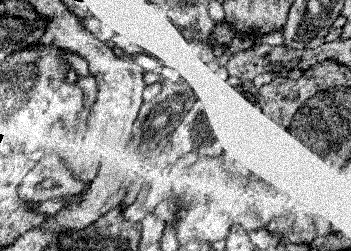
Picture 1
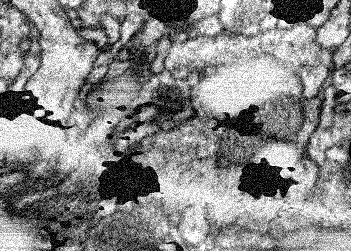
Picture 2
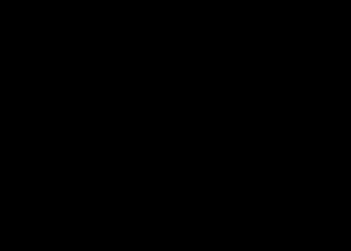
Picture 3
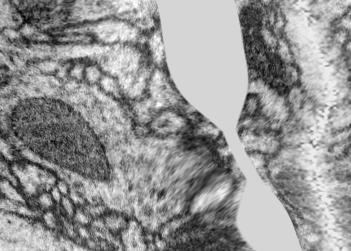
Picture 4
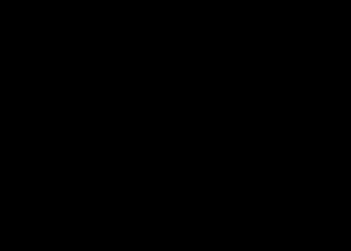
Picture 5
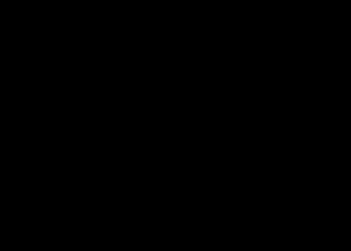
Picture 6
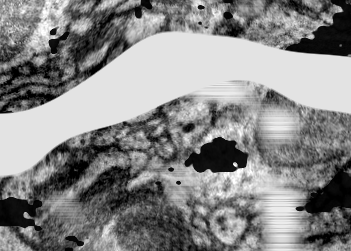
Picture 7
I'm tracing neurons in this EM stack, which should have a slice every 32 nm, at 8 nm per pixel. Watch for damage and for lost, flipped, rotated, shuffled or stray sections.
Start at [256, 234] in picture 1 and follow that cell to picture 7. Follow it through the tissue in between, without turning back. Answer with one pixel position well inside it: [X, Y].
[252, 205]

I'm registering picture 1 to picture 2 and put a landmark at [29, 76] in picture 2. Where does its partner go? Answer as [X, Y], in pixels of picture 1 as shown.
[91, 102]

